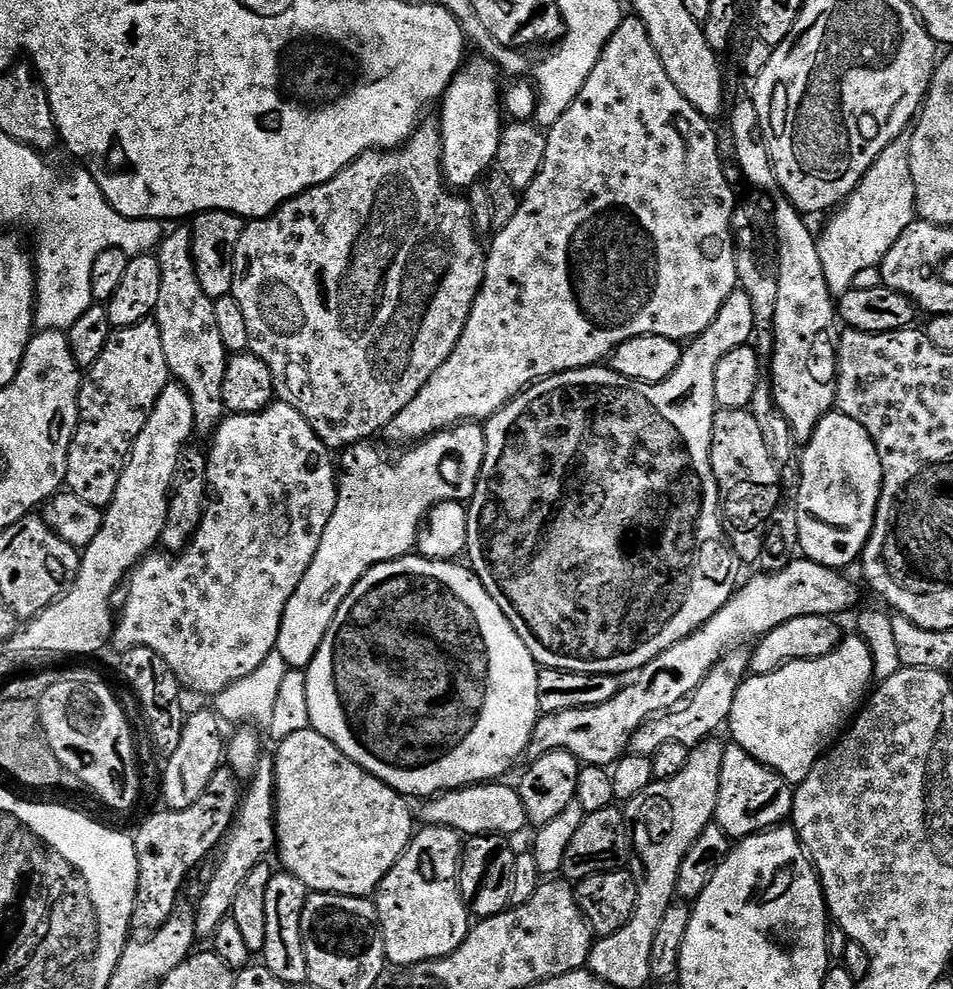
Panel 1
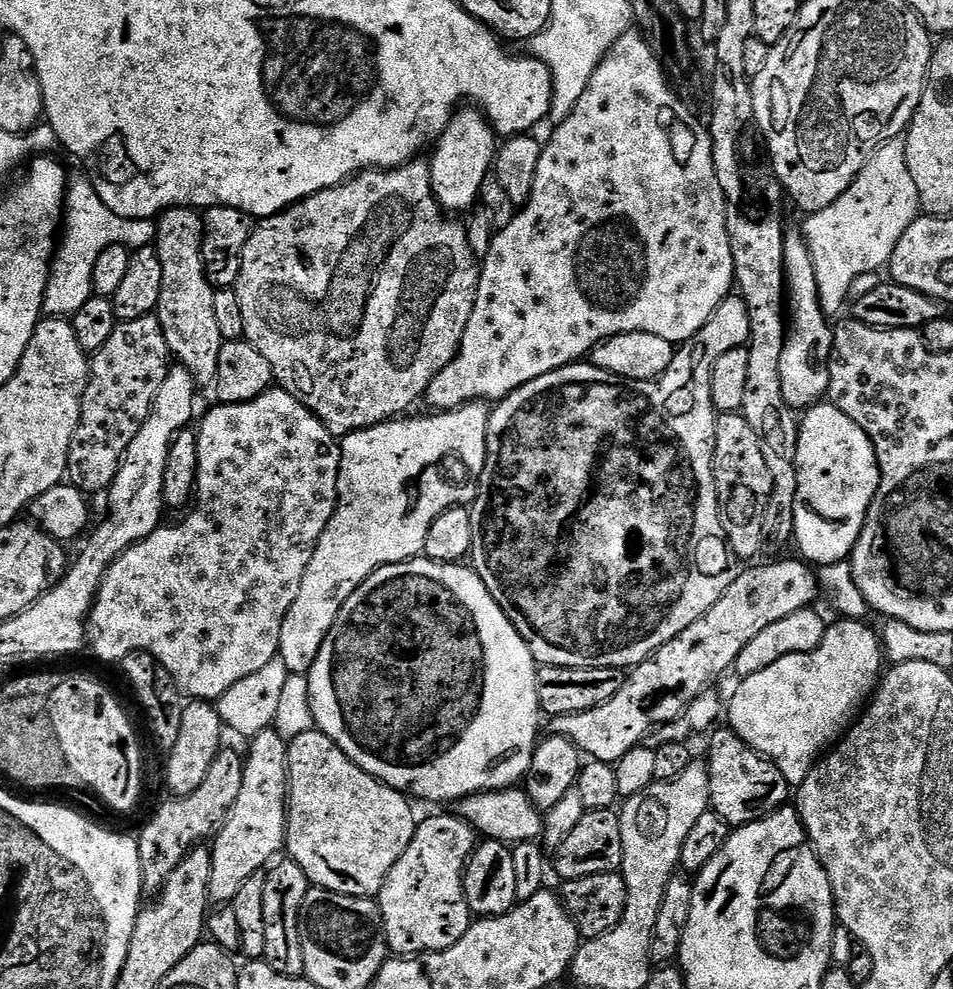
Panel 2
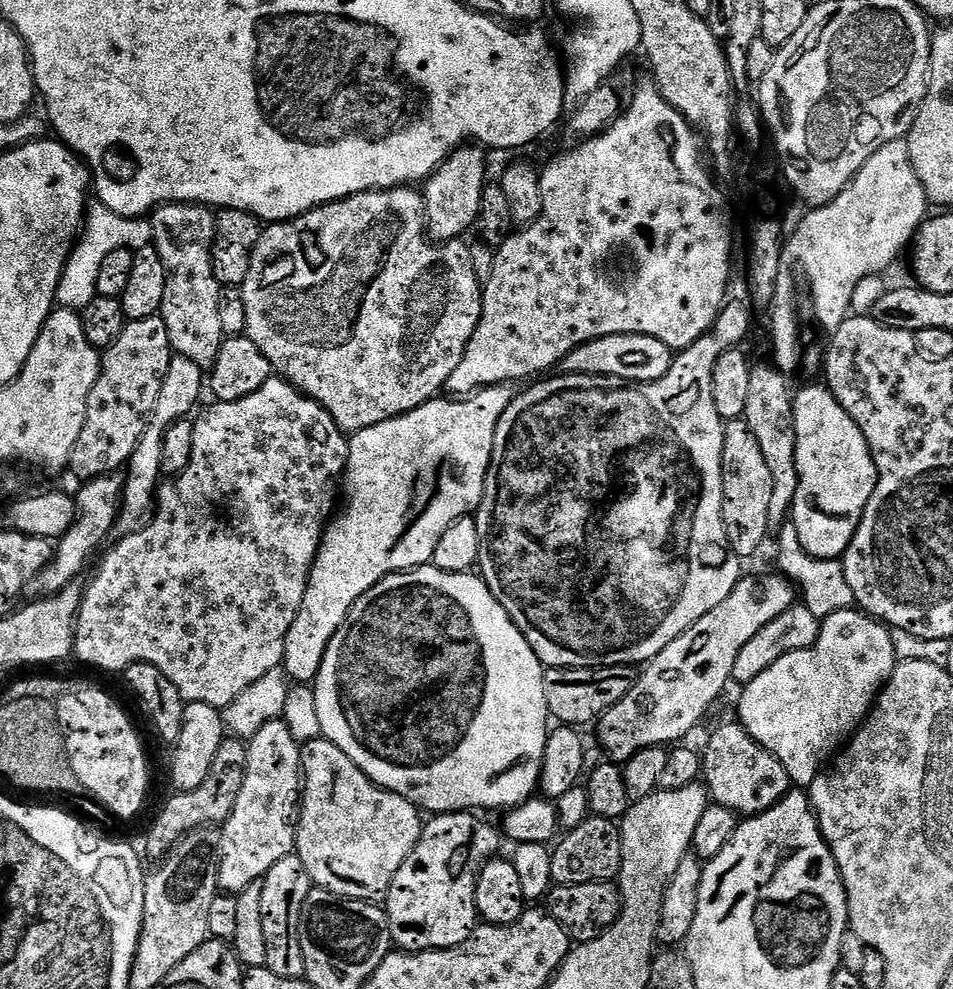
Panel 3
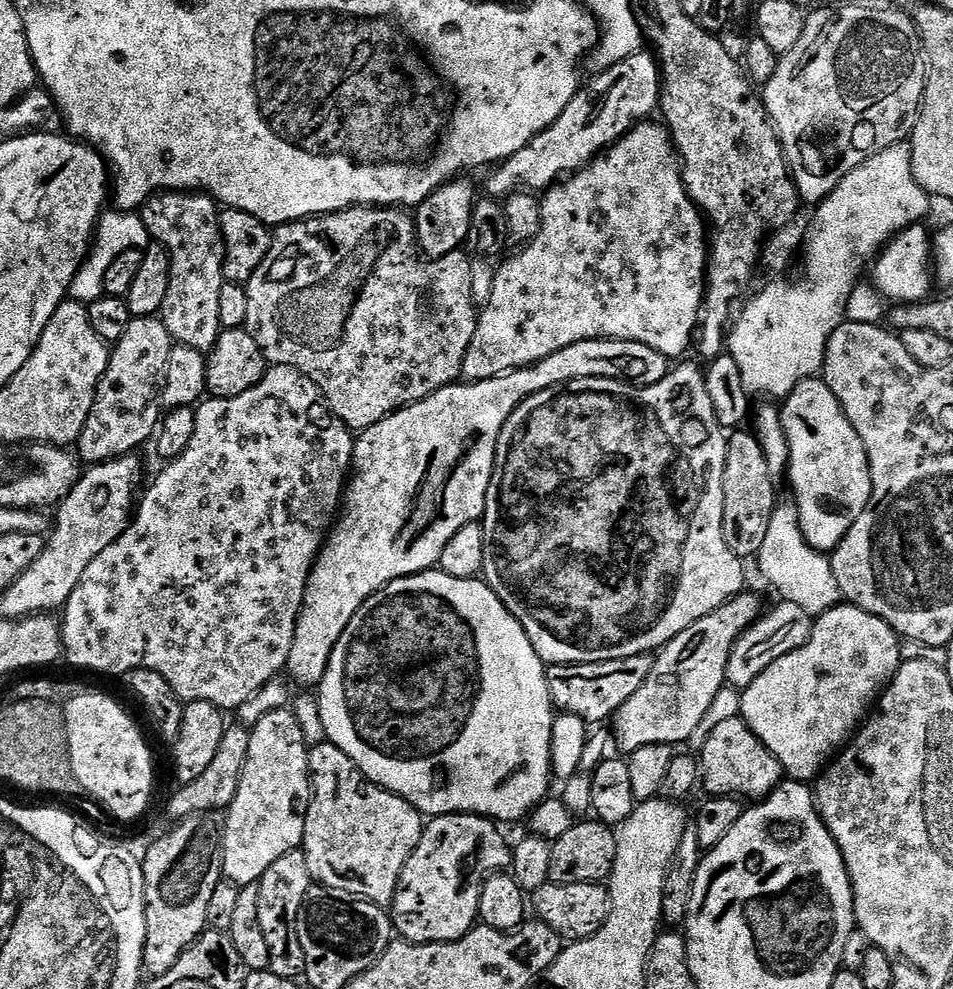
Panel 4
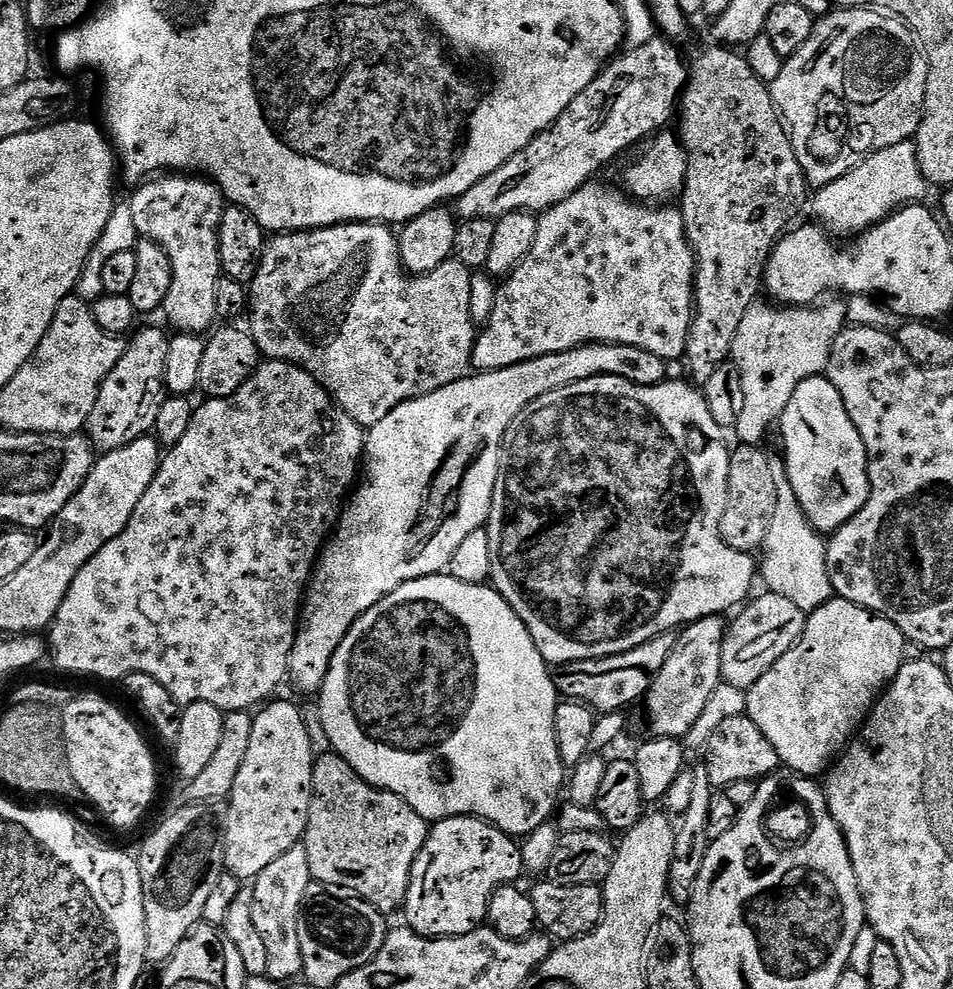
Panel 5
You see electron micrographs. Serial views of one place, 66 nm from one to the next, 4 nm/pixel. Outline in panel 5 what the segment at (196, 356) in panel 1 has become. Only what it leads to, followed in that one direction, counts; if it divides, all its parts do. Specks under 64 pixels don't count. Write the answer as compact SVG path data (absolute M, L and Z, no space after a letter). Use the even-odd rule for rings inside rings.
M160 174L141 183L133 192L136 193L133 194L132 201L127 201L126 206L130 210L131 216L134 217L137 237L153 240L155 244L165 248L170 258L172 281L170 282L170 294L166 294L162 316L165 316L176 327L177 333L207 333L218 320L214 288L216 279L222 275L220 270L220 227L226 201L220 193L219 186L200 174Z

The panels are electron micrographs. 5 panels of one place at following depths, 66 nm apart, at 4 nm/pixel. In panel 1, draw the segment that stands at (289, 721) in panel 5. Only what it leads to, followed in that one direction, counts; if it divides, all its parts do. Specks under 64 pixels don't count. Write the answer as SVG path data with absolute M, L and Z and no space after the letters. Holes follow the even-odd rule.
M262 758L256 767L256 773L247 781L242 792L240 808L236 818L225 836L219 849L220 861L212 874L200 901L194 904L196 914L196 935L200 938L211 938L218 930L218 925L230 915L234 906L234 897L242 887L242 881L254 870L254 866L265 863L268 855L273 855L276 847L276 761Z

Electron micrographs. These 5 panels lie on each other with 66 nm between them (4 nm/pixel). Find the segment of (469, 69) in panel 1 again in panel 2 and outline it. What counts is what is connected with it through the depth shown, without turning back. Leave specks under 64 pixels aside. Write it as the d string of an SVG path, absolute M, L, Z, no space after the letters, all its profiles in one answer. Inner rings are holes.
M464 106L453 116L443 135L435 145L436 153L430 159L432 189L436 201L448 214L467 213L476 207L482 182L493 171L498 151L498 137L487 116L476 106Z

